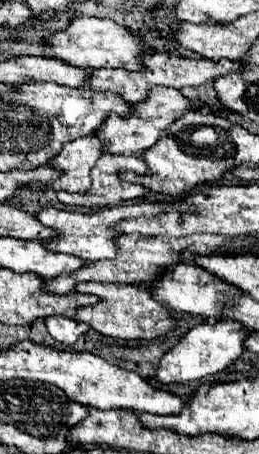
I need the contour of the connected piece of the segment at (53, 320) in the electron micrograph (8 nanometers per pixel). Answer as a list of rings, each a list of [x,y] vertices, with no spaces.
[[[51,315],[45,319],[45,325],[51,337],[65,345],[73,345],[89,329],[87,323],[79,323],[67,315]]]

